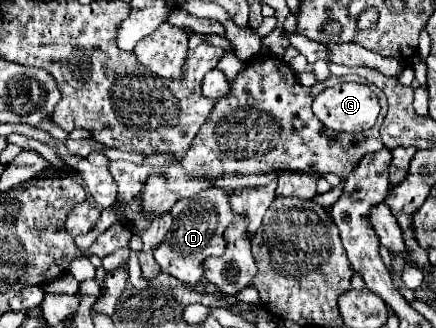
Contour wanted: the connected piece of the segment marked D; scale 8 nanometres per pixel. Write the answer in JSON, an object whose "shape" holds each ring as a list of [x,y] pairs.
{"shape":[[[206,189],[202,191],[202,195],[180,199],[170,213],[174,217],[172,229],[168,237],[154,249],[154,259],[160,265],[162,273],[168,273],[182,283],[194,285],[204,277],[202,263],[208,257],[224,255],[226,241],[222,239],[222,235],[224,229],[230,225],[230,219],[234,217],[234,211],[230,207],[230,197],[224,189]]]}

